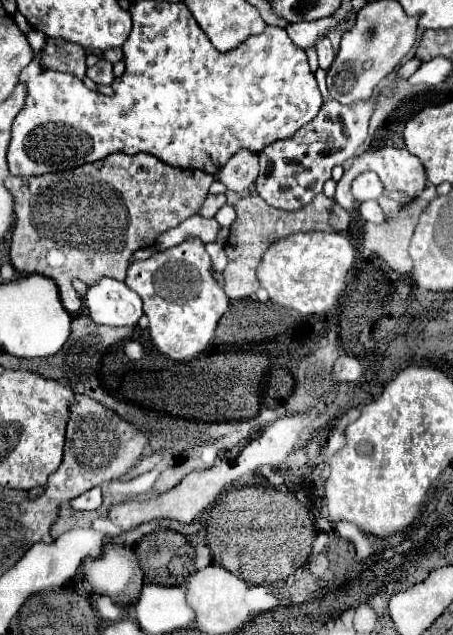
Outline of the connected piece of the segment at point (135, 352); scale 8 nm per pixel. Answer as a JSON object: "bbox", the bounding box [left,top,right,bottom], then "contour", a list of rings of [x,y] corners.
{"bbox":[124,340,144,360],"contour":[[[130,340],[130,342],[124,344],[124,354],[126,354],[130,360],[140,360],[140,358],[144,356],[144,348],[142,348],[140,342]]]}

